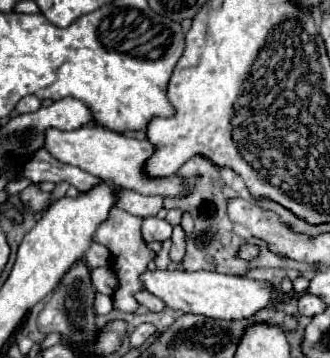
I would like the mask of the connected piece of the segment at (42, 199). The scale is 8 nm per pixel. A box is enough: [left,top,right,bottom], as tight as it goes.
[22,184,50,210]

